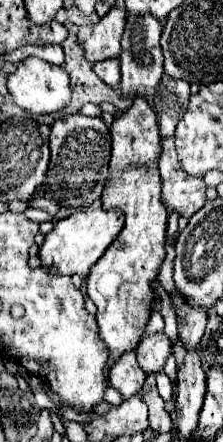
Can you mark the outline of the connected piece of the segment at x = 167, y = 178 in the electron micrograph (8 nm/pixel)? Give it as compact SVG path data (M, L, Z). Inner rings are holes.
M174 135L162 139L158 171L162 177L162 199L168 211L174 209L184 217L192 217L206 203L206 183L204 179L190 177L182 171L180 161L176 157Z

